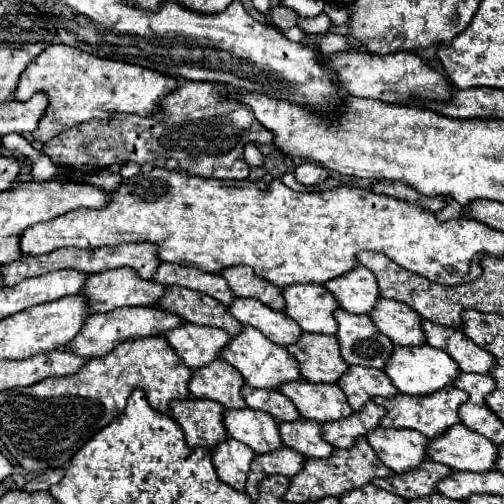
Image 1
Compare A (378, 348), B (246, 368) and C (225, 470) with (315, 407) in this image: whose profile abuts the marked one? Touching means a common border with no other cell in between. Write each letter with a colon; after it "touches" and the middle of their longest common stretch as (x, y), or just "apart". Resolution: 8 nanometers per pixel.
A: apart
B: touches (288, 381)
C: apart

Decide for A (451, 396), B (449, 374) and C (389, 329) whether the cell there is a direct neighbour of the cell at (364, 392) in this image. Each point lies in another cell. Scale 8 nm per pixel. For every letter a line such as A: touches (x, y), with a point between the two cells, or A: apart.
A: touches (384, 397)
B: touches (390, 380)
C: apart

